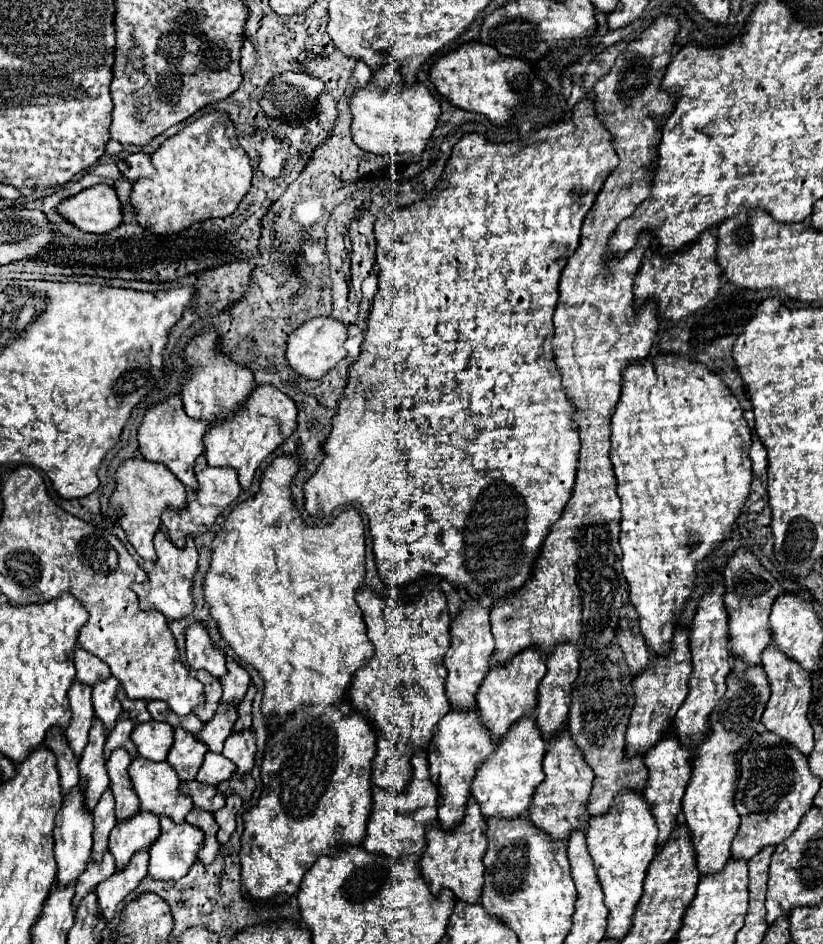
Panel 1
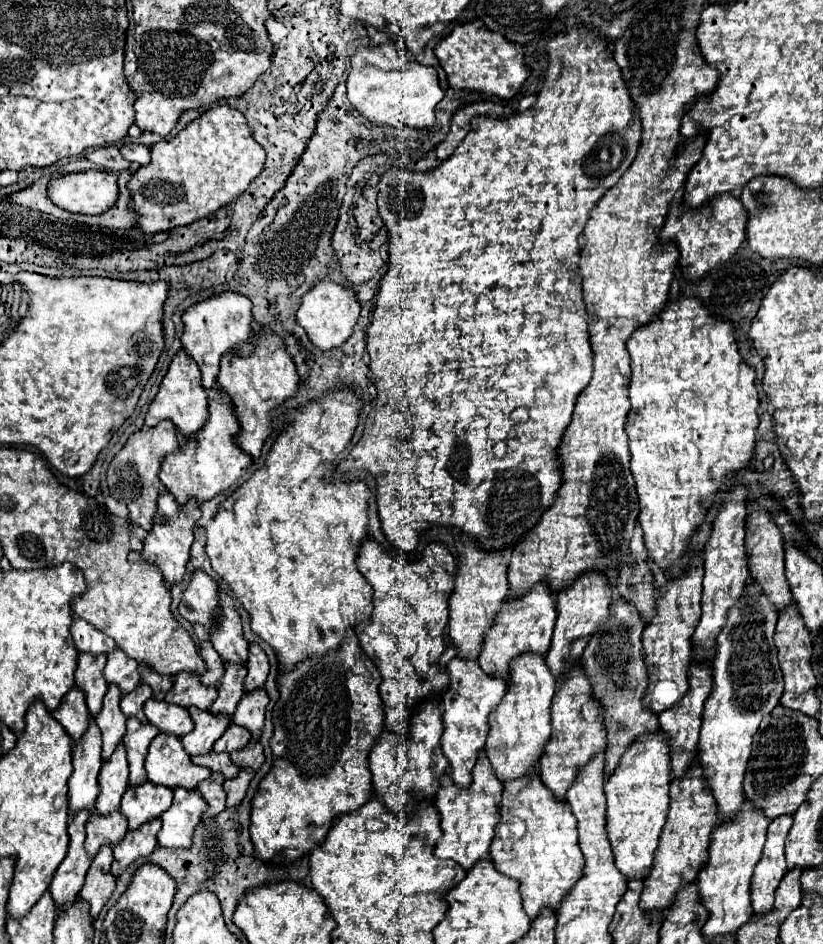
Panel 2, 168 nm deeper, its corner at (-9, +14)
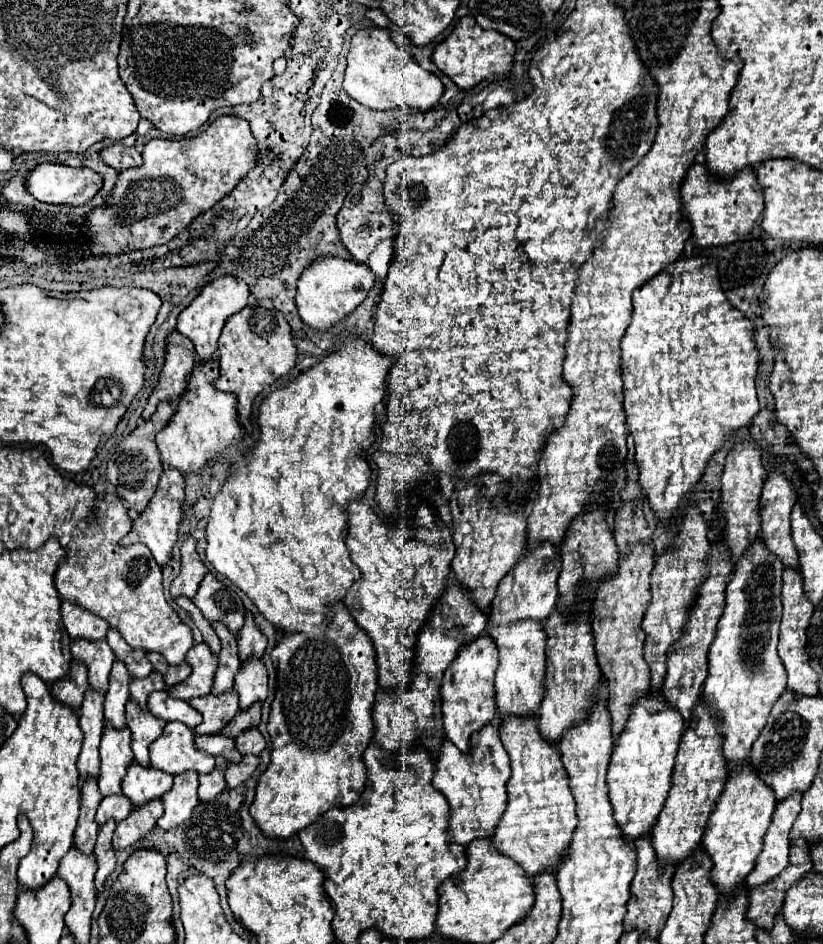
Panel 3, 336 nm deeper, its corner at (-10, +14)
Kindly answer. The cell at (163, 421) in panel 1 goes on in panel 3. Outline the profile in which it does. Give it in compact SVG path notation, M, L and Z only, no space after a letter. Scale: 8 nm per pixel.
M178 330L168 334L166 338L166 360L160 372L158 386L152 390L146 408L142 412L142 418L148 420L154 412L158 402L170 402L172 398L180 398L186 390L186 378L190 376L190 370L194 366L194 344L190 338L184 338Z

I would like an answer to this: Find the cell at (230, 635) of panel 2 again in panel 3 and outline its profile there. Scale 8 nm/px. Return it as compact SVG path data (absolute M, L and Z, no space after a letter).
M210 572L204 576L204 582L200 582L192 602L202 610L206 620L226 624L232 634L238 634L244 624L244 606L238 592Z

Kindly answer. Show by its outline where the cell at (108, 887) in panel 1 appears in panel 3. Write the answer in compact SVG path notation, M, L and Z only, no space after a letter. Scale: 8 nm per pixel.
M162 800L148 802L148 806L134 806L132 814L124 818L124 822L118 824L114 832L114 850L128 848L130 844L138 842L142 836L152 832L156 826L156 820L162 816Z

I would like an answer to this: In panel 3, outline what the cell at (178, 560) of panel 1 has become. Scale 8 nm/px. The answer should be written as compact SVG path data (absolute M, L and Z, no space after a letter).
M164 470L152 500L148 502L146 510L132 522L132 530L122 538L122 546L140 542L140 544L150 548L154 560L160 566L166 566L170 556L172 556L172 546L176 544L176 538L178 538L178 524L180 524L180 518L182 518L182 504L184 504L184 476L180 474L180 470Z

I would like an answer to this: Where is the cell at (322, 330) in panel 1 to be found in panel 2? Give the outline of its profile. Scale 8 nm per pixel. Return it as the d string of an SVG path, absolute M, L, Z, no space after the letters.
M323 280L323 282L317 282L315 288L311 288L303 296L301 308L297 310L297 322L307 332L311 344L315 348L327 352L327 350L335 350L335 348L343 346L349 340L349 336L353 334L353 326L357 324L359 310L361 310L361 306L355 298L353 290L347 290L335 282Z

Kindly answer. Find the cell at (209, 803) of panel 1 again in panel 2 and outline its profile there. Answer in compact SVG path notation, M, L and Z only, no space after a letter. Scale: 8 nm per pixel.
M211 752L211 754L205 754L205 756L193 756L191 760L193 760L193 764L205 766L211 772L219 772L219 774L223 774L229 780L237 778L237 774L239 774L239 768L229 760L227 754L213 754Z

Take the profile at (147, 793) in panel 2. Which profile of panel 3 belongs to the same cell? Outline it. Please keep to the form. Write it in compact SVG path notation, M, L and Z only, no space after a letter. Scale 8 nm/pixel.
M132 762L122 780L122 792L134 806L142 806L168 792L172 788L172 778L174 776L164 774L152 766L144 768L138 762Z

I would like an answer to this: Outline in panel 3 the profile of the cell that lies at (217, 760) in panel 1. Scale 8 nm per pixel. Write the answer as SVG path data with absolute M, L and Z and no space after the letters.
M258 702L258 706L250 706L250 710L240 710L236 714L236 718L232 718L232 722L228 722L228 726L224 726L222 734L236 738L242 730L258 726L260 724L260 710L262 710L262 702Z

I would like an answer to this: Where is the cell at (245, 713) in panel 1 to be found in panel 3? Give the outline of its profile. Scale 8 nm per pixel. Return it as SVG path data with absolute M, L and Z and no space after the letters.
M246 612L244 616L244 626L240 628L236 640L238 640L238 652L242 660L248 660L250 656L262 658L266 650L266 636L258 630L258 626L254 624L254 616L250 612Z

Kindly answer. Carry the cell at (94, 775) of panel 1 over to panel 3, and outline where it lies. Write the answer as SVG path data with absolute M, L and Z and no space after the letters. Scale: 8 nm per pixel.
M114 662L112 672L110 672L110 684L108 684L108 694L104 702L104 716L114 724L114 728L124 728L126 718L124 718L124 704L130 698L128 686L130 686L130 674L124 662Z

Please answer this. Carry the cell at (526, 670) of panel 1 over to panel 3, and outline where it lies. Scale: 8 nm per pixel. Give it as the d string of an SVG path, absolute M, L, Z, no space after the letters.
M544 542L544 546L538 546L538 550L532 550L532 554L522 554L520 562L506 574L504 582L500 582L496 598L492 600L490 614L488 614L488 626L500 626L500 624L512 624L516 620L524 618L536 618L546 620L548 614L556 608L558 600L558 588L556 580L560 574L560 552L558 548L550 546L550 542Z

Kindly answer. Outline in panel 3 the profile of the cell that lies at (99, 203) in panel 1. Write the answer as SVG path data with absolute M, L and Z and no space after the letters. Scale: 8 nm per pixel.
M46 162L26 172L24 186L40 202L80 206L96 196L102 178L84 166L70 168L58 162Z

